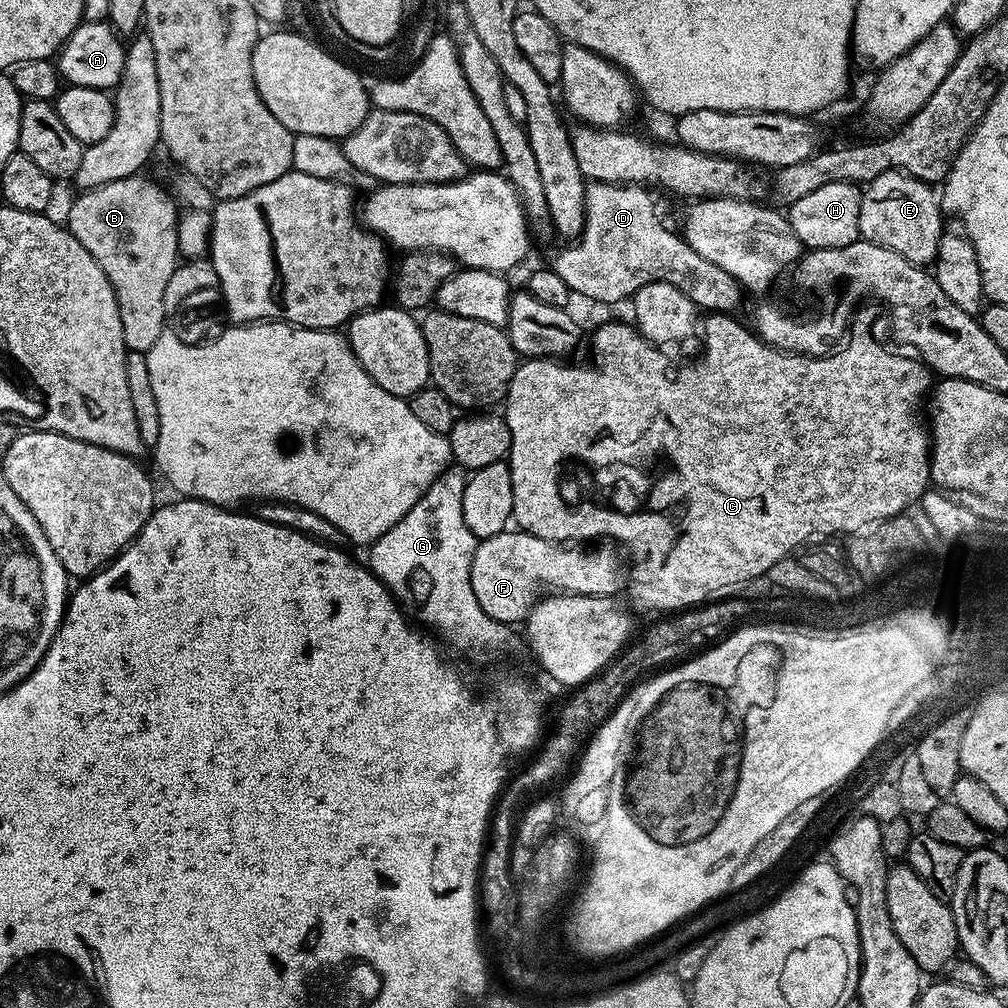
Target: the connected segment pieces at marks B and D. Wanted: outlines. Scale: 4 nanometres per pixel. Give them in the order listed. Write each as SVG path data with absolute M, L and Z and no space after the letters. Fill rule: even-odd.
M144 174L127 176L118 182L81 191L80 197L73 202L72 209L68 212L68 220L66 219L68 231L74 234L74 238L78 238L78 242L82 242L82 246L86 246L86 250L90 250L94 262L98 262L106 278L110 278L110 286L116 295L122 318L125 348L129 352L145 354L150 346L154 346L154 342L158 342L158 334L166 330L166 313L163 308L165 291L170 276L178 265L178 207L154 181L147 180L146 177Z
M598 180L591 181L586 190L586 222L584 223L584 231L580 233L575 242L569 243L568 248L564 248L556 256L554 267L558 278L562 278L562 282L566 282L566 286L577 297L585 296L588 300L597 300L600 304L616 304L619 300L627 301L629 298L635 296L642 286L647 284L669 284L678 290L682 290L682 294L686 294L686 298L690 298L690 302L696 304L697 309L703 310L705 313L711 314L714 312L723 312L725 314L735 313L736 307L740 304L740 292L742 293L742 286L730 274L726 274L726 270L722 270L722 266L714 266L714 262L706 262L706 258L702 258L702 254L698 254L698 250L694 250L684 239L683 235L671 232L666 225L660 221L660 216L656 213L656 204L651 200L649 189L644 186L637 186L634 184L607 184Z

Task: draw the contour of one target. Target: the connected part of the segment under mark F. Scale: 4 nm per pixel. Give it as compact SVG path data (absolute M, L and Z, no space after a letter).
M505 530L494 534L494 538L479 541L470 566L470 586L474 586L478 606L482 606L482 610L486 610L486 614L498 622L509 626L523 625L542 593L555 589L552 587L559 580L564 587L561 589L579 589L576 587L580 584L584 560L568 548L571 547L561 547L559 543L519 530Z

